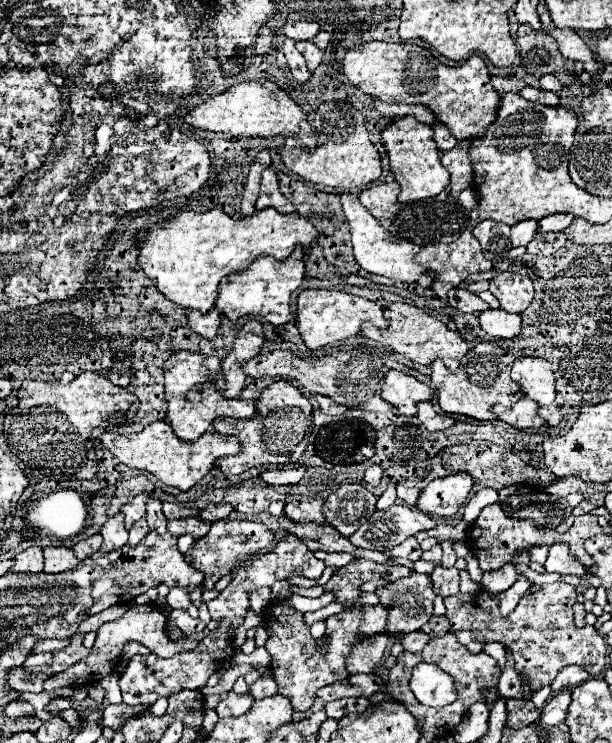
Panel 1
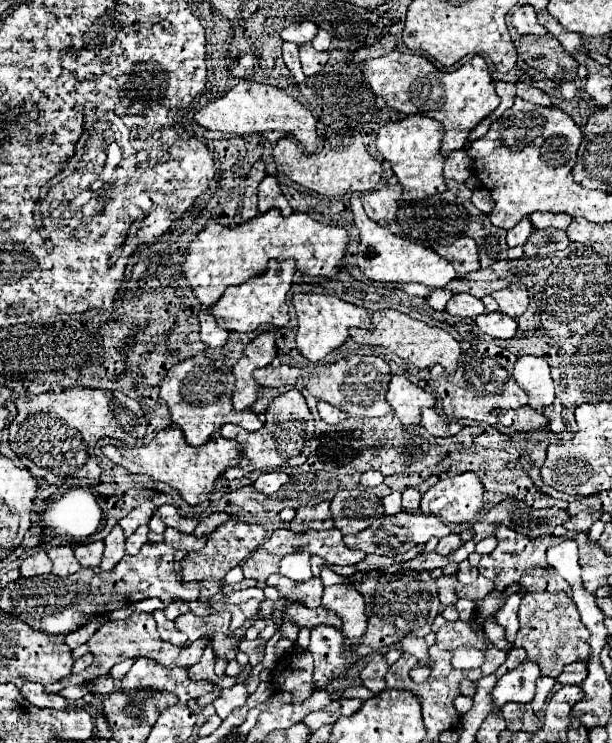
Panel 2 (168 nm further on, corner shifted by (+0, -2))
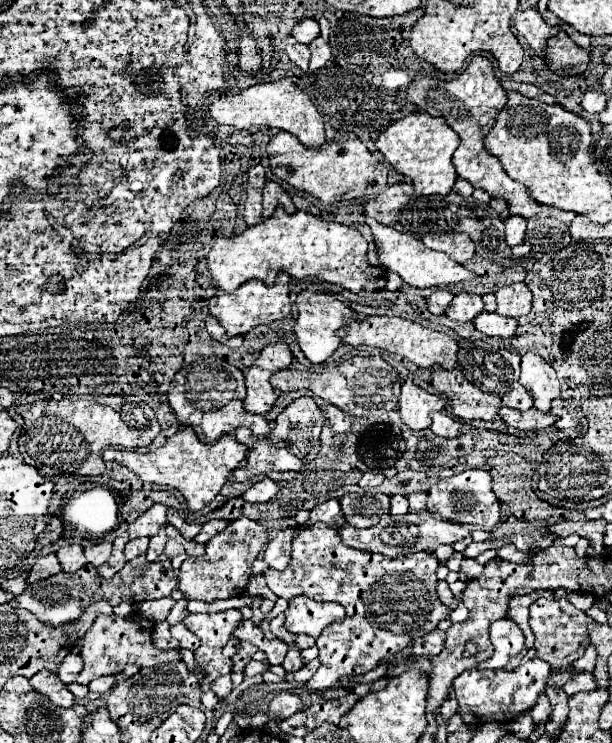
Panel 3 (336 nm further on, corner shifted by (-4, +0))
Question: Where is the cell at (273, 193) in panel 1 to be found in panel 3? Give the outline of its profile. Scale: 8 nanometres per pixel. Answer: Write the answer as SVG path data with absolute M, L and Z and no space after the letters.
M267 182L265 184L265 188L263 188L263 218L269 218L273 212L275 212L275 208L279 206L279 204L289 204L291 208L293 208L293 204L291 204L291 196L279 186L279 184L275 184L275 182Z

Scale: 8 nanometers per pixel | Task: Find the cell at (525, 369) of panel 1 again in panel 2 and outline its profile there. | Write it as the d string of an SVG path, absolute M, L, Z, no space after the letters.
M521 356L515 362L513 378L527 392L529 406L543 410L555 400L555 384L549 374L549 364L539 356Z

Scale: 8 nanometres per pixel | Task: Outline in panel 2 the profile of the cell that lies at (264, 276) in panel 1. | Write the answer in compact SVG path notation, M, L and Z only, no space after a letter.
M269 260L267 270L263 274L257 274L239 286L229 286L225 294L217 300L217 304L211 308L211 314L215 316L221 328L235 330L235 332L251 332L261 324L285 326L289 322L289 308L287 308L285 296L291 288L293 274L295 274L293 260L279 262L277 266L275 266L275 260Z

